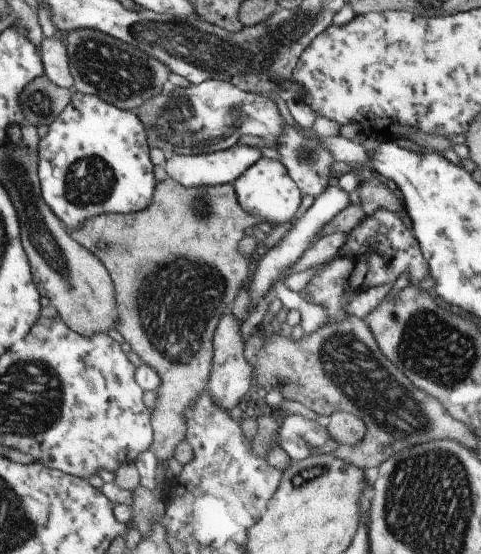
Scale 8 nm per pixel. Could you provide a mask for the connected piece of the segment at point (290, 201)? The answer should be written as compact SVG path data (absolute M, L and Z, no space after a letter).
M262 157L246 169L232 184L241 207L251 215L280 223L293 219L302 195L279 160Z

